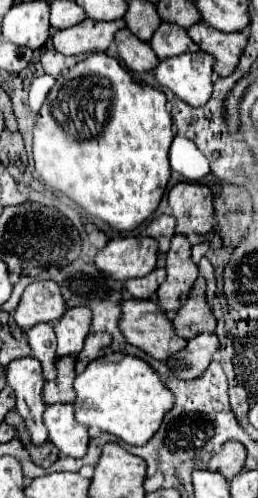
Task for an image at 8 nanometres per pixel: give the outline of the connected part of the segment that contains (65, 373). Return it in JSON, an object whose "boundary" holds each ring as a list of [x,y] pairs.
{"boundary":[[[63,356],[57,358],[57,378],[53,382],[47,382],[43,388],[43,400],[45,404],[71,404],[75,400],[75,390],[73,390],[73,358]]]}

